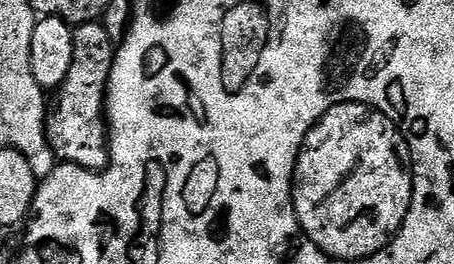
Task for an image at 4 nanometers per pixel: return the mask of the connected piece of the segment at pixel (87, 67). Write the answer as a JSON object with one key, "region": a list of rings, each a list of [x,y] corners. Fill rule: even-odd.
{"region":[[[98,20],[74,26],[72,32],[72,62],[53,97],[53,108],[47,118],[47,140],[60,162],[102,171],[111,162],[111,147],[107,131],[105,106],[107,84],[115,62],[116,42]]]}

